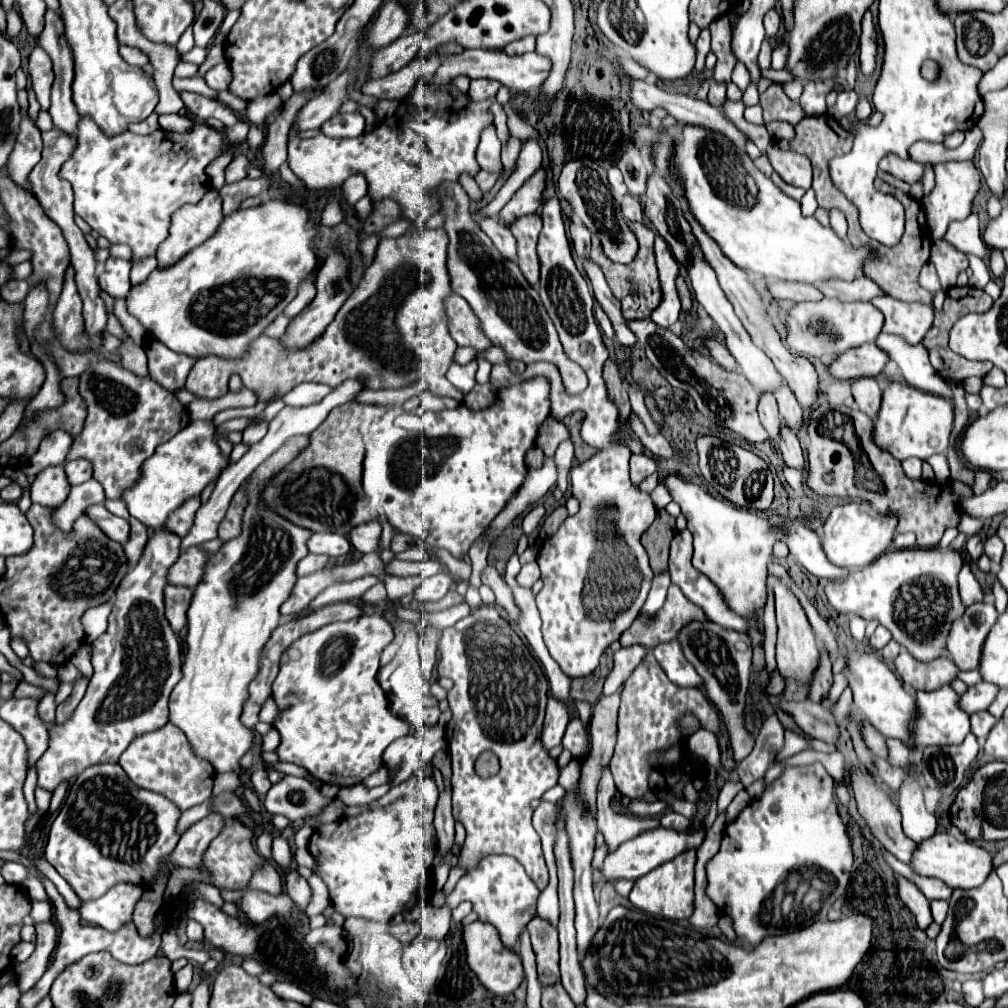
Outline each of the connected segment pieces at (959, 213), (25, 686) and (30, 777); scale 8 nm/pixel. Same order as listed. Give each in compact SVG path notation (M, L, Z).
M971 160L938 163L934 165L934 175L936 175L936 187L926 197L926 201L922 201L922 205L926 211L926 223L932 239L944 239L948 225L952 221L962 221L972 213L972 203L980 193L982 185L980 185L980 173Z
M22 681L22 683L18 683L18 687L14 689L12 695L14 695L16 699L20 699L20 697L36 697L36 699L40 699L42 693L44 693L44 689L40 689L40 687L36 687L36 685L30 685L30 683Z
M35 767L28 769L27 777L24 783L23 792L28 803L28 817L30 818L36 811L34 791L37 786L37 773Z

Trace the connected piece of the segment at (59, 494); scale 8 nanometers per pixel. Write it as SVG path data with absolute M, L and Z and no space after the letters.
M54 467L54 469L44 469L42 473L36 475L32 489L30 489L30 499L32 503L46 505L46 507L58 507L64 503L68 497L70 485L64 475L64 467Z

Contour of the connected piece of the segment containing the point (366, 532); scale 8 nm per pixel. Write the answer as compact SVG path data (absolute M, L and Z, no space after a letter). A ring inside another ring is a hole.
M370 521L364 525L358 525L352 533L350 533L350 543L362 551L362 553L372 553L376 551L380 555L382 561L390 561L395 554L390 548L382 549L380 547L380 533L382 533L382 525L378 521Z

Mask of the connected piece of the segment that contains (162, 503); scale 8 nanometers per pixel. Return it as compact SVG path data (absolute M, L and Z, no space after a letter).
M192 421L186 429L156 449L142 467L142 479L130 487L122 499L126 501L132 517L140 519L148 527L160 529L180 505L192 497L200 497L200 493L214 483L228 465L230 457L222 455L216 443L216 425L212 421Z

